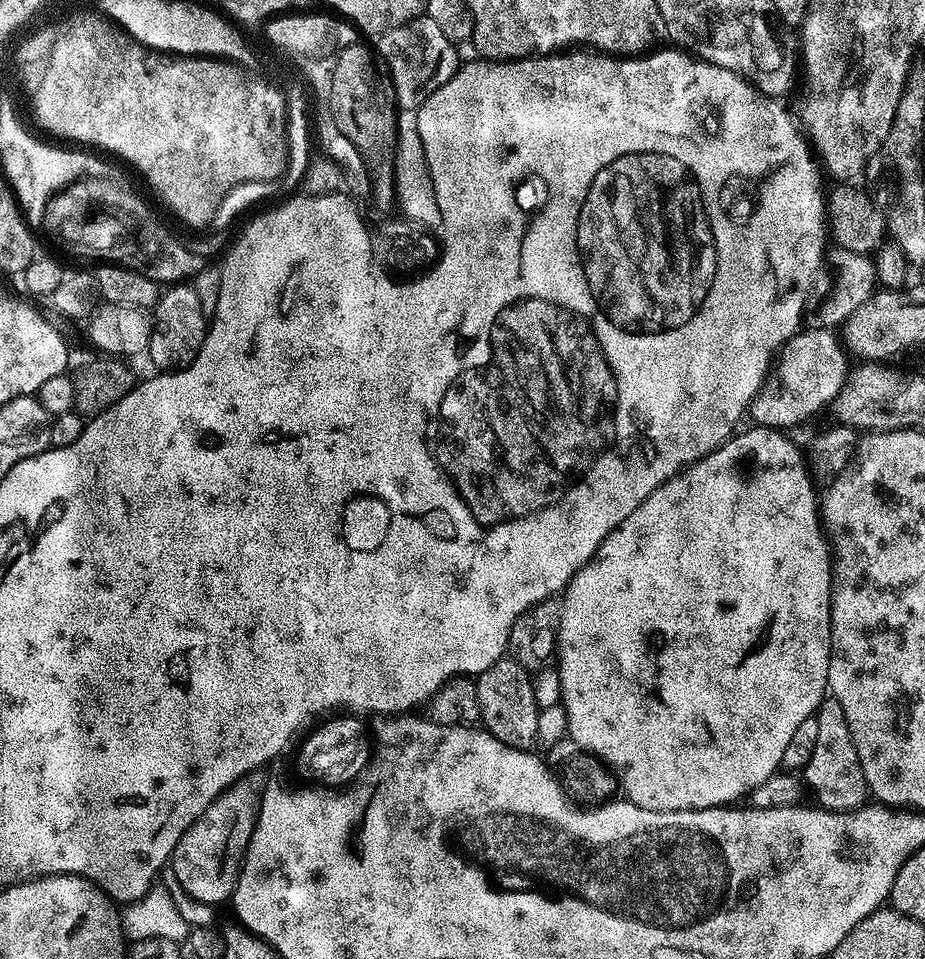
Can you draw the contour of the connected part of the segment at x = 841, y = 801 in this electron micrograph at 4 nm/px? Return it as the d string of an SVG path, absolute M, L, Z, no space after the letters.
M826 698L816 709L818 722L818 742L814 745L814 754L810 762L802 769L805 785L816 791L815 803L822 808L831 808L834 812L844 812L861 807L869 799L870 789L862 774L862 762L846 726L846 713L837 700Z

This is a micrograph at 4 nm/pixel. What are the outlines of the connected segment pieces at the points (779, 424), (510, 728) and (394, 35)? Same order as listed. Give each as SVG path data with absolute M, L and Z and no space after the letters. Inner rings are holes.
M809 326L780 345L771 365L754 396L748 403L747 415L751 423L761 428L792 430L795 424L811 418L831 405L850 371L849 357L838 341L835 331Z
M501 658L494 662L494 666L479 673L474 681L477 688L477 708L480 711L479 723L491 736L498 738L498 742L511 748L531 749L536 744L538 714L541 709L534 702L534 688L529 669L523 668L518 661L511 658Z
M427 14L417 16L416 19L408 20L402 26L384 33L379 37L378 44L380 44L379 59L380 56L384 59L384 64L388 67L389 74L392 75L392 88L396 91L394 100L400 108L419 109L426 102L426 98L430 98L430 94L434 94L436 90L446 86L450 78L454 78L457 68L462 63L462 57L456 53L459 52L457 45L453 44L450 38L446 38L446 34L442 34L438 22L434 22L434 18L430 18Z

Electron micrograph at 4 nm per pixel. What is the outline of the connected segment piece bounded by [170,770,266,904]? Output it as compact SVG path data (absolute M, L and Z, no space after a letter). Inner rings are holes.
M260 770L238 778L221 796L214 798L214 802L210 802L210 806L206 806L203 814L182 834L172 852L170 872L172 868L173 878L190 899L200 904L231 901L236 879L240 877L240 867L244 864L244 855L258 822L265 783L265 773Z

